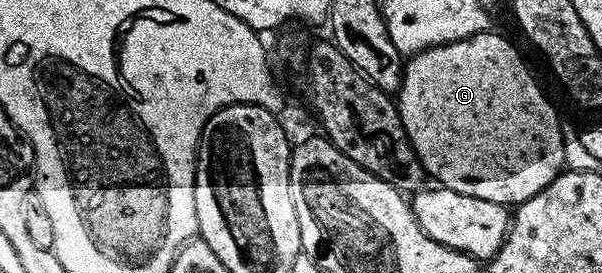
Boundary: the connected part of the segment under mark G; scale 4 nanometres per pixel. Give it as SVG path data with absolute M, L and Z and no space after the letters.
M495 31L476 33L469 39L410 55L395 103L415 154L440 187L471 198L516 206L539 194L565 168L563 124L557 121L557 112L541 93L536 78L525 69L524 58L513 49L511 41Z

